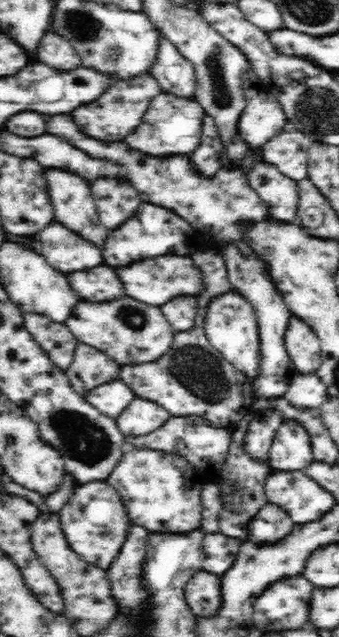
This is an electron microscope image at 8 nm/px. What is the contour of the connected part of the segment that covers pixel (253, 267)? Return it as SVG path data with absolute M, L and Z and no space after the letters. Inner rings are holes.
M228 246L224 250L224 260L226 260L227 275L232 283L233 290L252 304L258 323L258 336L261 339L258 355L261 356L261 367L256 374L256 378L250 379L250 384L253 385L253 396L258 399L283 397L290 386L291 380L298 374L292 366L284 342L285 330L290 316L293 314L286 306L281 294L277 292L277 287L269 275L269 266L261 261L261 258L242 256L236 246Z

